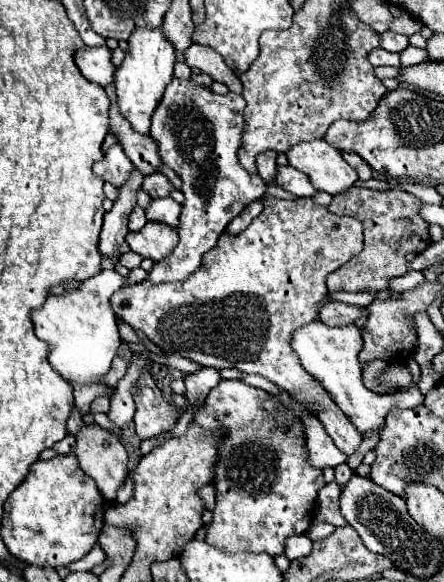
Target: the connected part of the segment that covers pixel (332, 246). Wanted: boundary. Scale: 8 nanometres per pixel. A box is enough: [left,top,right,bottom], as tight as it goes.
[111,195,363,455]

